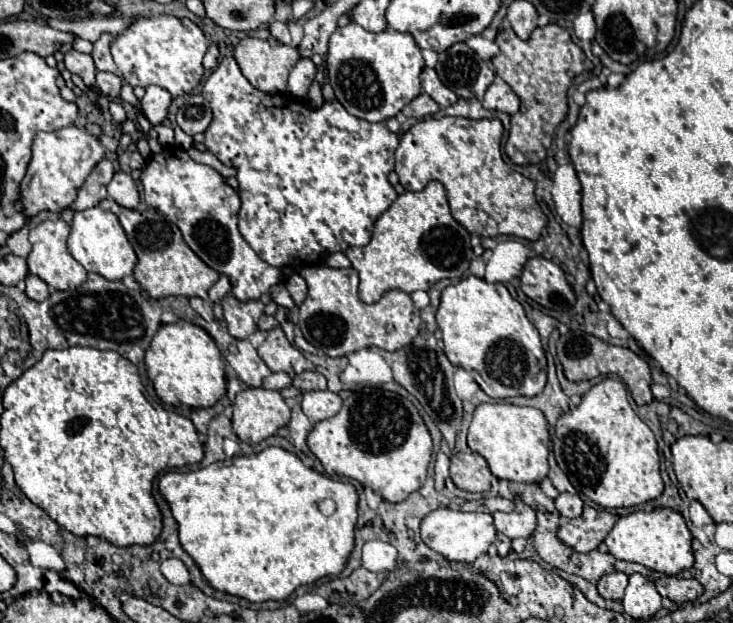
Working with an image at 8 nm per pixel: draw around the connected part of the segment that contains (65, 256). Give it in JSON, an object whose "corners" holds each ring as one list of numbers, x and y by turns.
{"corners":[[44,220,38,226,30,228,30,244,32,252,28,256,28,270,30,274,36,274,42,278,48,286,54,290,66,292,78,288,82,282,86,282,86,270,82,264,78,264,66,250,66,238,70,234,70,226,64,220]]}

